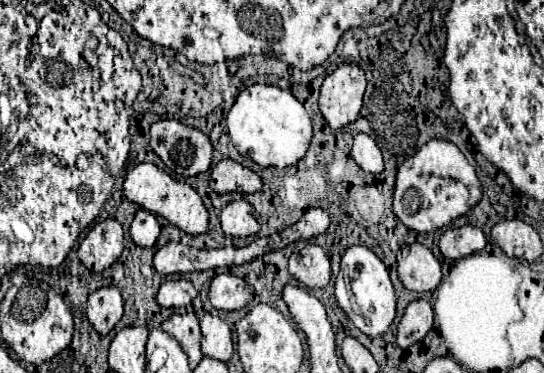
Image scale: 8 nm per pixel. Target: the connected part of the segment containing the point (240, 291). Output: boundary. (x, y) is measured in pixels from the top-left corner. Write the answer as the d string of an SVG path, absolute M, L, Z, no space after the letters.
M219 274L211 282L209 300L217 310L231 312L243 308L251 298L251 288L245 284L243 278L233 274Z

